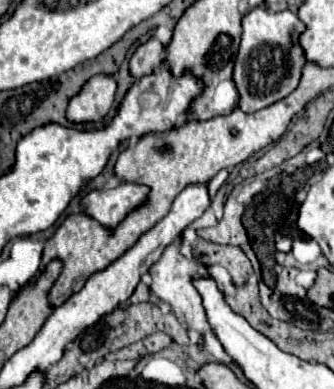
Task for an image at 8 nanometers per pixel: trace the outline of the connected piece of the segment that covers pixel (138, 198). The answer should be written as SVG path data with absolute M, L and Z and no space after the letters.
M121 182L117 188L103 192L89 192L83 198L83 210L107 228L115 228L131 210L145 202L149 190L141 184Z

